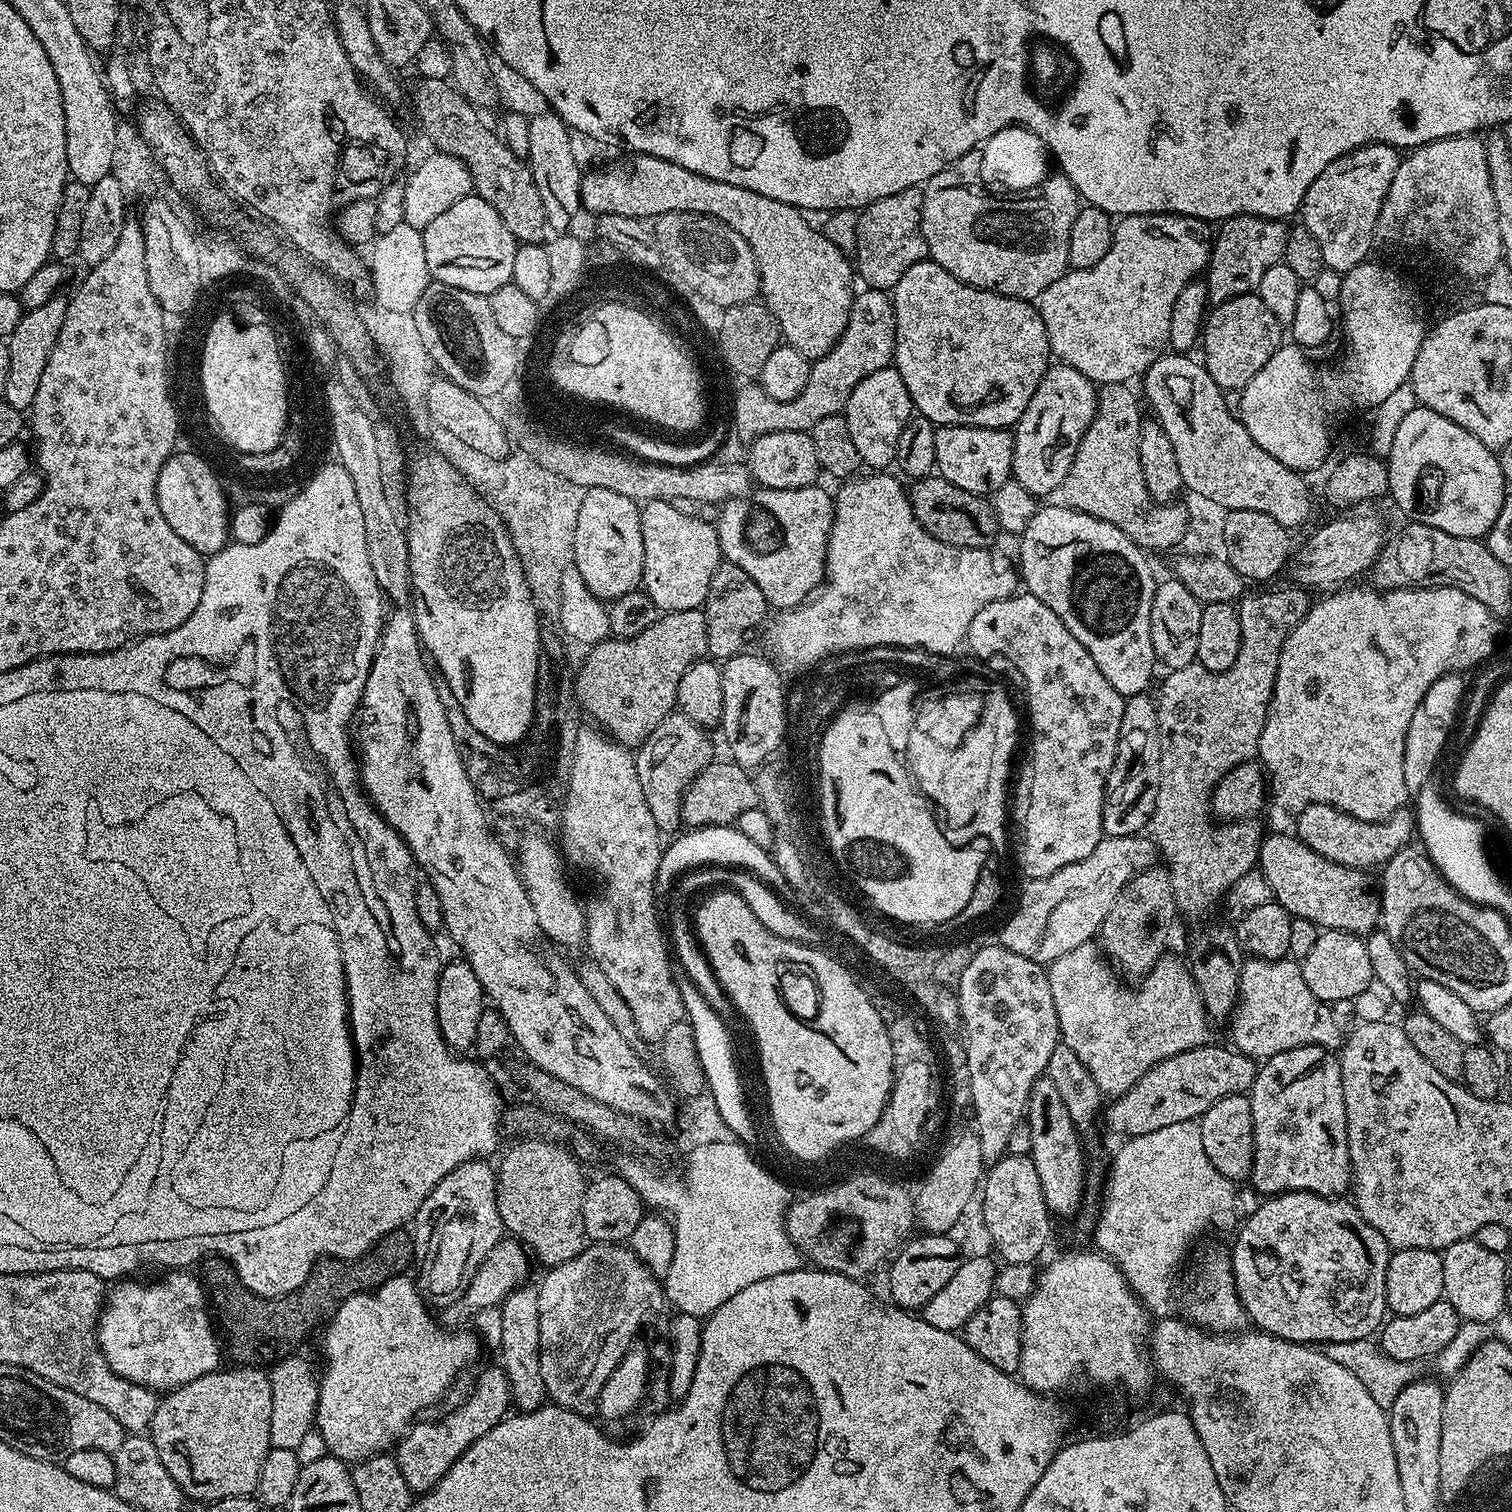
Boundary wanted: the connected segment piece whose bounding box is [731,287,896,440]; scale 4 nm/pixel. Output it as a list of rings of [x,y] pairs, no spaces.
[[[865,287],[863,291],[857,291],[852,297],[850,318],[838,342],[826,355],[811,361],[806,390],[802,390],[798,398],[790,398],[790,402],[780,402],[770,398],[766,390],[748,389],[740,396],[739,403],[735,403],[737,411],[731,421],[734,432],[746,436],[748,440],[771,432],[811,433],[814,422],[843,413],[854,386],[858,386],[862,378],[893,363],[896,354],[896,315],[892,309],[891,295],[883,288]]]

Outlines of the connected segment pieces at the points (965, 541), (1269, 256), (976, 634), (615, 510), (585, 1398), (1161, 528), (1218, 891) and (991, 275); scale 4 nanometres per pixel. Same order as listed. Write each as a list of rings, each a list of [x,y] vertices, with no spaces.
[[[939,474],[923,476],[911,487],[910,499],[914,518],[918,518],[926,534],[934,534],[938,542],[946,542],[959,548],[991,549],[995,545],[1001,530],[992,509],[991,499],[974,494],[970,490],[962,490],[962,486],[954,486],[954,482]]]
[[[1231,216],[1223,221],[1215,229],[1212,259],[1206,269],[1209,301],[1217,305],[1235,296],[1255,293],[1258,282],[1262,282],[1262,274],[1283,261],[1288,230],[1285,221],[1261,216]]]
[[[1013,594],[990,602],[990,606],[982,606],[982,610],[974,614],[974,622],[970,622],[966,648],[976,656],[1005,656],[1024,679],[1028,720],[1032,723],[1032,781],[1028,784],[1028,805],[1024,808],[1020,868],[1028,880],[1046,878],[1062,870],[1062,866],[1082,862],[1104,836],[1104,787],[1118,750],[1118,730],[1122,726],[1126,697],[1106,682],[1086,646],[1066,630],[1062,618],[1058,618],[1046,602],[1038,602],[1038,598],[1027,594]]]
[[[590,488],[585,491],[574,531],[572,564],[598,600],[611,602],[641,587],[644,551],[640,510],[637,501],[618,494],[618,490]]]
[[[589,1243],[570,1262],[562,1262],[557,1268],[549,1268],[543,1273],[544,1281],[538,1284],[538,1330],[540,1331],[540,1353],[542,1354],[542,1382],[546,1382],[548,1400],[557,1404],[559,1408],[565,1408],[576,1412],[579,1416],[588,1416],[597,1411],[597,1400],[602,1394],[602,1388],[606,1385],[607,1379],[614,1373],[615,1368],[623,1360],[628,1350],[633,1347],[632,1339],[644,1320],[644,1315],[651,1310],[652,1304],[661,1303],[662,1284],[647,1266],[632,1252],[632,1249],[624,1244],[594,1244]]]
[[[1128,384],[1099,385],[1094,422],[1090,422],[1074,454],[1074,462],[1070,462],[1070,470],[1058,490],[1058,496],[1065,508],[1102,518],[1102,522],[1110,522],[1110,526],[1118,526],[1118,530],[1122,530],[1122,534],[1129,536],[1140,548],[1176,548],[1186,534],[1187,510],[1180,502],[1154,502],[1150,498],[1150,490],[1146,490],[1142,462],[1138,462],[1141,401],[1138,396],[1136,401],[1130,389]]]
[[[1287,586],[1288,588],[1280,588],[1277,592],[1256,592],[1245,595],[1239,601],[1238,611],[1240,613],[1240,625],[1242,626],[1242,646],[1238,650],[1238,658],[1234,658],[1234,666],[1230,666],[1230,670],[1225,672],[1211,672],[1206,670],[1206,666],[1200,663],[1191,664],[1190,666],[1182,666],[1181,668],[1173,668],[1167,673],[1168,677],[1160,684],[1160,693],[1155,693],[1156,713],[1158,714],[1158,738],[1160,739],[1160,769],[1158,770],[1158,798],[1154,801],[1154,814],[1152,815],[1152,823],[1150,825],[1151,839],[1156,841],[1157,853],[1162,857],[1163,863],[1168,870],[1170,878],[1170,886],[1174,886],[1174,898],[1176,899],[1176,907],[1181,913],[1184,912],[1188,916],[1204,916],[1216,903],[1223,901],[1227,897],[1228,891],[1234,886],[1234,882],[1238,882],[1238,878],[1242,878],[1242,874],[1246,874],[1249,870],[1257,867],[1260,859],[1260,847],[1266,835],[1266,828],[1263,823],[1259,824],[1259,819],[1249,818],[1246,820],[1229,820],[1220,822],[1214,819],[1212,815],[1212,791],[1216,789],[1216,783],[1219,782],[1226,774],[1230,774],[1230,770],[1234,770],[1234,766],[1238,766],[1242,762],[1253,759],[1260,750],[1260,735],[1262,734],[1262,726],[1268,717],[1268,707],[1272,704],[1272,691],[1274,690],[1274,682],[1278,674],[1278,658],[1282,654],[1282,646],[1286,642],[1286,638],[1294,630],[1294,626],[1298,626],[1298,622],[1302,622],[1302,618],[1310,607],[1309,593],[1299,586]]]
[[[979,151],[962,154],[962,158],[934,174],[934,178],[923,185],[920,229],[927,255],[942,266],[942,270],[970,286],[1010,298],[1035,301],[1050,282],[1058,282],[1058,278],[1069,271],[1070,230],[1074,218],[1080,213],[1081,198],[1074,185],[1062,174],[1049,174],[1040,184],[1019,194],[997,194],[981,183],[979,160]]]

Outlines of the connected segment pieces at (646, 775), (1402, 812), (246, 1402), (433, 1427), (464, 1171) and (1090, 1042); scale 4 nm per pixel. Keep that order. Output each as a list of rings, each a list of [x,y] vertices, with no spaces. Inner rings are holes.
[[[673,710],[653,732],[644,739],[635,753],[638,782],[646,794],[646,806],[654,814],[654,822],[661,833],[676,834],[682,828],[682,802],[684,791],[703,768],[713,763],[712,740],[707,731],[679,710]]]
[[[1311,804],[1300,811],[1294,832],[1303,844],[1314,850],[1314,854],[1322,854],[1322,858],[1330,862],[1338,862],[1347,868],[1373,870],[1387,864],[1394,854],[1398,854],[1398,850],[1409,847],[1418,829],[1413,809],[1408,806],[1399,808],[1388,820],[1375,824],[1362,822],[1329,804]]]
[[[231,1366],[174,1388],[161,1399],[152,1419],[150,1435],[170,1478],[178,1482],[189,1501],[211,1502],[250,1496],[257,1491],[263,1462],[271,1449],[271,1392],[268,1372],[260,1366]]]
[[[493,1366],[477,1374],[468,1397],[457,1408],[450,1409],[437,1420],[421,1419],[413,1423],[394,1448],[398,1470],[402,1470],[402,1478],[406,1478],[410,1491],[414,1494],[430,1491],[450,1470],[450,1466],[454,1466],[454,1462],[458,1462],[458,1458],[462,1458],[462,1454],[466,1454],[466,1450],[482,1438],[482,1434],[490,1434],[490,1430],[494,1430],[494,1426],[509,1415],[511,1402],[512,1395],[504,1370]]]
[[[484,1158],[462,1162],[462,1166],[450,1170],[430,1190],[426,1202],[416,1211],[416,1228],[412,1232],[414,1268],[418,1273],[419,1291],[433,1305],[455,1305],[460,1301],[486,1254],[505,1235],[504,1223],[498,1214],[496,1168],[488,1163]]]
[[[1092,942],[1078,946],[1078,950],[1062,954],[1062,958],[1047,965],[1051,997],[1054,998],[1060,1027],[1059,1039],[1066,1046],[1070,1046],[1074,1054],[1078,1054],[1082,1066],[1086,1066],[1090,1078],[1098,1082],[1100,1091],[1105,1097],[1115,1098],[1126,1094],[1126,1090],[1130,1090],[1130,1086],[1134,1086],[1138,1078],[1142,1078],[1142,1074],[1146,1074],[1146,1070],[1150,1070],[1158,1062],[1209,1043],[1210,1017],[1204,1010],[1204,1003],[1200,991],[1196,989],[1196,984],[1192,980],[1189,965],[1181,960],[1175,960],[1171,954],[1161,956],[1160,961],[1135,987],[1122,982],[1103,951]]]

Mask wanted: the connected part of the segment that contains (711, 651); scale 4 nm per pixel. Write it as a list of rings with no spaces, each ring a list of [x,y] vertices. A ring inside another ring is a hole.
[[[721,562],[718,570],[714,570],[714,578],[710,578],[710,588],[704,599],[702,611],[706,618],[708,656],[713,661],[723,662],[743,649],[740,647],[747,642],[748,635],[765,623],[770,609],[762,590],[758,590],[754,578],[750,578],[750,574],[742,570],[742,566]]]

